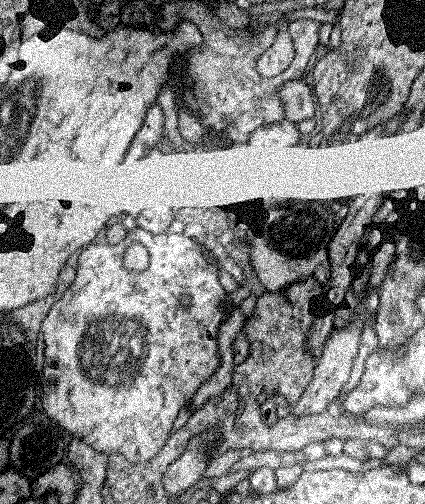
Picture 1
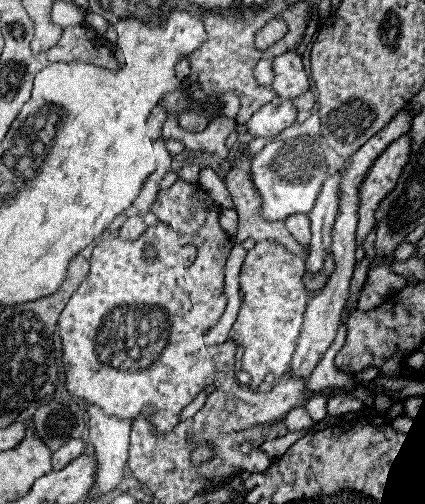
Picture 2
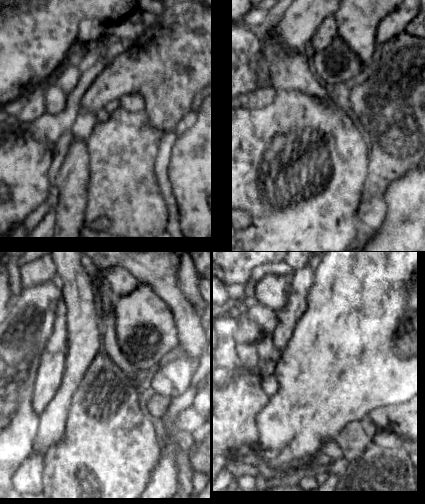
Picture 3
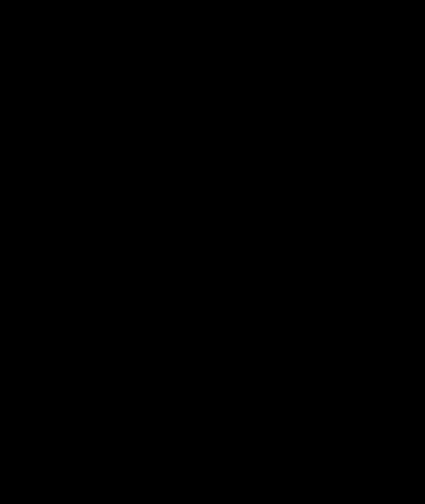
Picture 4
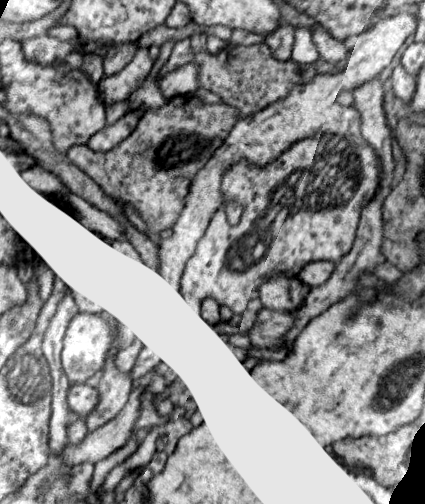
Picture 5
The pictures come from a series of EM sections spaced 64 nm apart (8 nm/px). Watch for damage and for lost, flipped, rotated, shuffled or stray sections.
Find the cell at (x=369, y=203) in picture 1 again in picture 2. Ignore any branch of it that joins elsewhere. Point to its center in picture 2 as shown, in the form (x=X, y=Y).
(x=326, y=208)

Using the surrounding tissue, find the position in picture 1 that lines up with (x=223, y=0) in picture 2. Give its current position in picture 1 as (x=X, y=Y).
(x=229, y=19)

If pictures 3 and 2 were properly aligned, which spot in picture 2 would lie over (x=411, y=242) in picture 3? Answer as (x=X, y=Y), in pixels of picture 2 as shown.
(x=47, y=227)

